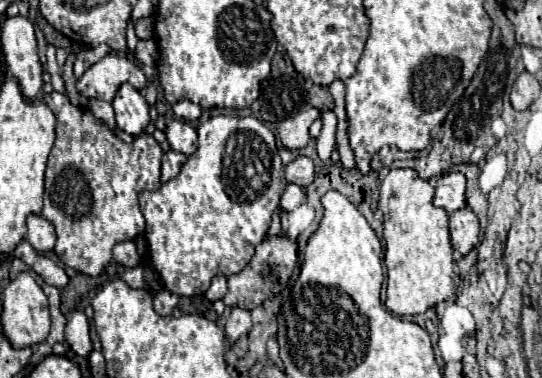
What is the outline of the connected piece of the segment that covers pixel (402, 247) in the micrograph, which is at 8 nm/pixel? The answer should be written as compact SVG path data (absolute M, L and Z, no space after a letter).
M392 169L380 185L380 201L378 207L384 213L384 241L386 255L384 263L388 269L388 297L386 307L396 315L420 315L428 307L446 301L454 295L456 277L454 277L454 259L452 259L452 243L448 233L448 213L432 205L434 185L420 179L414 169Z

